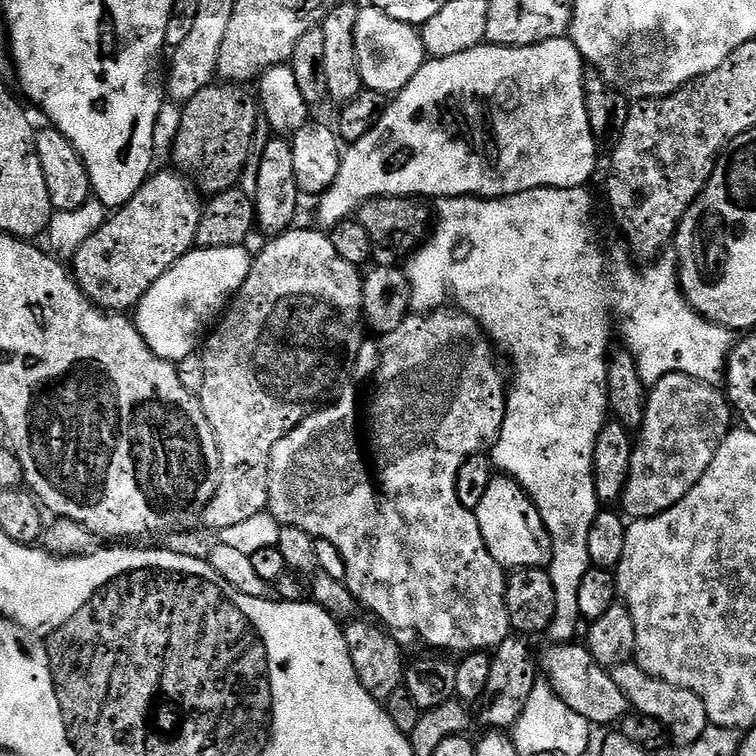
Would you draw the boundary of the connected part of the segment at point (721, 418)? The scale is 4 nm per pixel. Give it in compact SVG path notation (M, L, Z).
M677 372L664 376L657 384L651 385L644 405L644 421L632 449L630 474L622 497L623 515L632 520L648 520L673 508L700 481L718 446L733 427L732 420L734 421L733 409L728 403L727 395L719 387L704 384Z

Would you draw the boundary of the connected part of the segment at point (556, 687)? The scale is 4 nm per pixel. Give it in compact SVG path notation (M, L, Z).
M583 643L556 644L553 648L546 649L542 676L543 679L544 676L548 679L545 680L547 687L551 688L554 695L562 698L562 702L570 706L574 714L582 714L582 718L586 718L593 726L612 724L630 712L630 697L622 694L611 671L603 668L597 660L593 660Z

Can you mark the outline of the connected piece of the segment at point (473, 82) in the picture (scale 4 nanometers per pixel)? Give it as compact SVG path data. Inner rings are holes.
M571 38L547 40L541 44L527 44L521 48L507 48L501 44L480 44L477 48L462 54L432 58L425 62L410 78L401 92L395 93L392 105L379 113L372 128L361 140L347 145L340 158L340 169L333 184L319 197L320 220L323 227L330 230L338 221L349 219L365 200L374 196L403 196L405 198L424 198L420 196L474 196L485 200L499 200L501 196L513 196L519 192L529 192L531 188L582 188L596 172L596 145L598 139L592 132L590 118L587 117L586 98L584 97L584 68L586 61Z

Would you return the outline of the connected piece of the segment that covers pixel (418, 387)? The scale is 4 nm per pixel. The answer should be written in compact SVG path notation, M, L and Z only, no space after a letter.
M456 310L405 315L404 321L397 328L391 328L372 339L376 340L368 340L361 346L360 353L352 364L352 373L348 376L348 385L339 389L340 397L321 412L309 411L309 416L297 428L290 429L281 440L271 441L272 449L270 444L266 452L266 510L285 528L301 528L313 538L334 542L334 546L338 546L338 554L342 554L344 583L351 590L357 605L361 609L369 608L381 625L392 630L414 630L423 643L425 640L430 647L445 648L448 652L471 654L494 650L503 640L509 639L512 632L504 597L506 572L498 562L494 562L490 550L486 550L482 530L478 530L475 511L464 508L462 502L458 502L456 493L456 475L462 462L469 456L483 453L500 434L502 384L500 388L500 378L488 357L489 343L476 321Z

